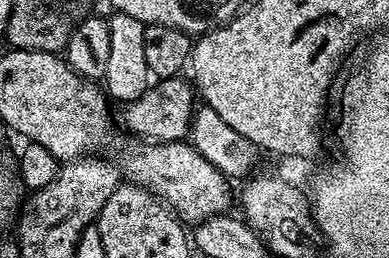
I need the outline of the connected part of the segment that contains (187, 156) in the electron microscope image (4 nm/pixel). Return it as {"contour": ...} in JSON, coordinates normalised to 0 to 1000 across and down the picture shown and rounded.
{"contour":[[[447,543],[432,558],[347,550],[316,605],[311,667],[334,709],[406,760],[473,872],[504,876],[550,837],[576,833],[599,791],[599,729],[548,628],[527,628],[486,550]]]}

